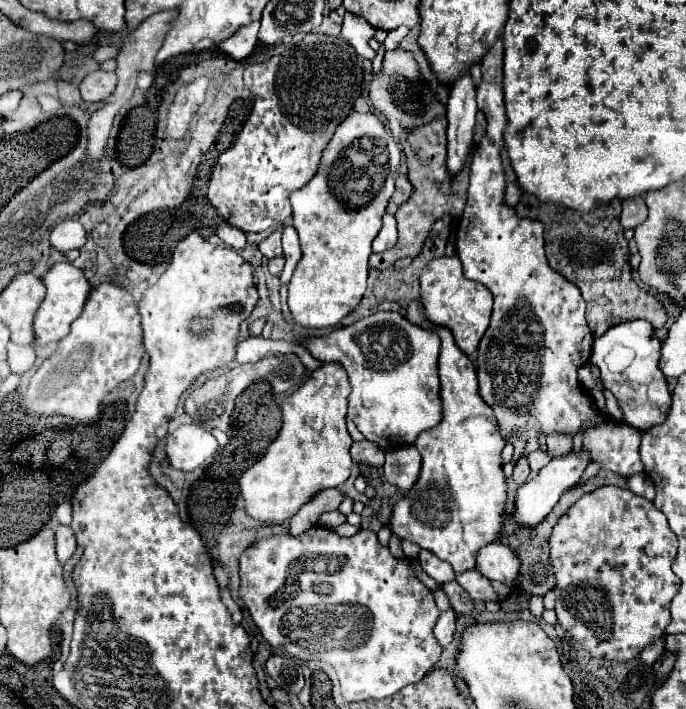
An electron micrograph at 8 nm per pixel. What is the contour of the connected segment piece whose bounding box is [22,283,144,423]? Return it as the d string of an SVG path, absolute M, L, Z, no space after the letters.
M100 283L90 291L86 307L72 323L70 333L58 341L56 351L32 375L22 395L24 409L30 417L52 417L54 409L78 423L92 423L100 415L104 395L138 371L142 355L142 329L132 295L114 283Z

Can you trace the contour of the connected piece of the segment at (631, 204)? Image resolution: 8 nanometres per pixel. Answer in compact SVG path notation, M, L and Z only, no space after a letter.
M634 197L634 199L626 199L622 201L622 227L624 229L634 229L636 225L640 225L646 217L646 205L644 205L644 197Z

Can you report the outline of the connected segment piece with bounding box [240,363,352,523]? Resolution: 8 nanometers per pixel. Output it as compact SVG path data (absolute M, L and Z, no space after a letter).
M322 363L322 367L318 367L304 381L300 389L296 389L290 397L284 399L282 429L276 441L268 447L266 455L240 477L242 497L246 503L246 513L250 517L264 523L282 523L290 519L312 495L328 487L338 487L348 479L352 467L352 459L350 459L352 437L346 427L348 395L350 395L350 383L348 383L348 375L344 373L344 367L340 363Z

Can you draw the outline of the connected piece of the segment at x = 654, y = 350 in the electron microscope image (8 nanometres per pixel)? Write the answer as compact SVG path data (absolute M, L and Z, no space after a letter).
M628 321L608 329L594 341L590 363L600 367L600 379L618 401L624 421L638 431L648 431L660 425L670 409L670 391L664 373L660 371L662 343L654 335L654 327L648 321Z

